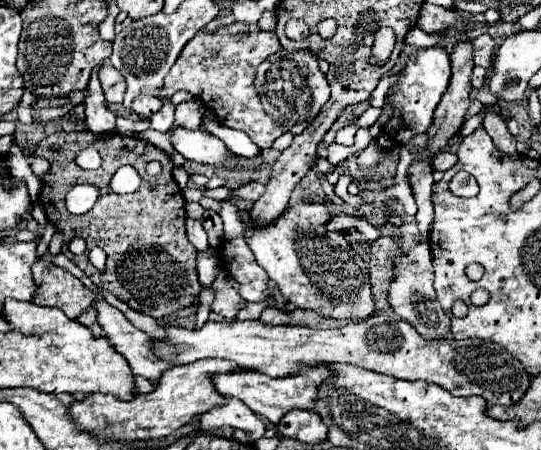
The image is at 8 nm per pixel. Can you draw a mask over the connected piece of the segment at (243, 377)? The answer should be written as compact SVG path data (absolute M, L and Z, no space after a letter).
M318 366L316 370L302 370L302 374L294 374L290 378L270 378L270 376L264 376L258 372L216 374L214 384L216 384L220 394L234 396L234 398L242 400L252 412L264 416L268 422L278 426L282 416L294 408L316 412L314 406L316 406L316 398L318 398L318 386L322 386L332 376L334 376L334 372L328 370L328 366Z

